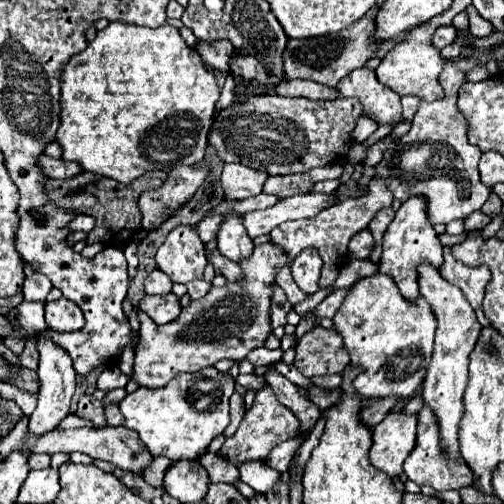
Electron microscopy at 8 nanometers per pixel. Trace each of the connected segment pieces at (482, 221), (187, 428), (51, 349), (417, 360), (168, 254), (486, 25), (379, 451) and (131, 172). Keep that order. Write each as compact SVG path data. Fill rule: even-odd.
M475 211L473 215L467 215L465 217L465 223L463 223L463 227L465 227L465 231L481 231L481 229L485 229L485 225L491 221L491 217L487 217L485 213L481 213L481 211Z
M209 367L195 375L177 375L165 387L141 387L129 393L119 407L125 415L125 427L139 433L139 439L153 457L165 455L171 461L195 461L207 453L211 441L229 425L229 397L233 389L235 383L231 375Z
M37 335L37 347L39 347L39 355L41 355L39 357L39 369L37 369L41 387L39 387L37 409L31 413L29 427L27 427L27 433L33 437L45 435L45 433L57 429L61 419L65 419L69 415L71 397L75 393L75 371L73 371L71 357L61 347L57 347L49 339L45 339L45 335Z
M377 271L371 277L359 279L333 317L335 329L343 337L345 349L351 355L351 363L365 369L365 373L353 379L357 393L375 399L385 395L411 395L423 383L429 367L437 329L435 321L429 303L421 295L415 301L407 301L389 275Z
M187 225L173 229L157 251L157 269L161 269L173 283L203 279L205 265L205 245Z
M469 5L466 8L466 13L468 13L469 27L471 28L471 33L477 37L489 36L493 30L492 25L485 19L483 19L473 5Z
M403 409L389 413L373 429L373 449L369 451L371 463L391 477L403 473L403 461L415 447L417 415L407 415Z
M113 21L107 29L97 31L97 37L65 65L57 143L63 147L63 159L81 163L83 171L93 171L119 183L131 183L145 171L171 171L177 163L199 163L205 155L217 99L219 85L213 71L209 73L197 51L189 49L179 29L171 25L149 29Z

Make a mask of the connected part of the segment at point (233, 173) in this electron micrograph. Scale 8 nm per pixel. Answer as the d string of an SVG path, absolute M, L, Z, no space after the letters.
M227 163L223 167L221 185L227 199L247 199L263 191L263 183L269 175L241 163Z

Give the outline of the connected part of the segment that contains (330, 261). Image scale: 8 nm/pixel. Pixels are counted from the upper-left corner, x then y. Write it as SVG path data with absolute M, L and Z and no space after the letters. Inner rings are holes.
M377 177L375 185L369 187L369 195L363 195L359 199L347 199L339 205L333 205L333 207L321 211L319 215L315 215L311 219L287 221L287 223L283 223L283 225L279 225L277 229L271 231L271 243L281 247L291 257L299 255L307 247L315 247L319 251L319 255L323 257L323 273L321 273L319 287L327 289L329 285L333 285L333 281L339 275L339 269L347 261L347 243L349 243L349 239L355 233L359 233L361 229L367 229L369 221L377 215L377 211L383 209L383 207L391 207L391 201L393 201L391 189Z

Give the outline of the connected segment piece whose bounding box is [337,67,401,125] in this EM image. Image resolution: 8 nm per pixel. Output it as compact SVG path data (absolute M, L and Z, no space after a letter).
M369 67L351 71L349 77L341 79L337 91L343 97L357 97L377 125L401 121L401 97L395 91L389 91L389 87L381 85L375 71Z

